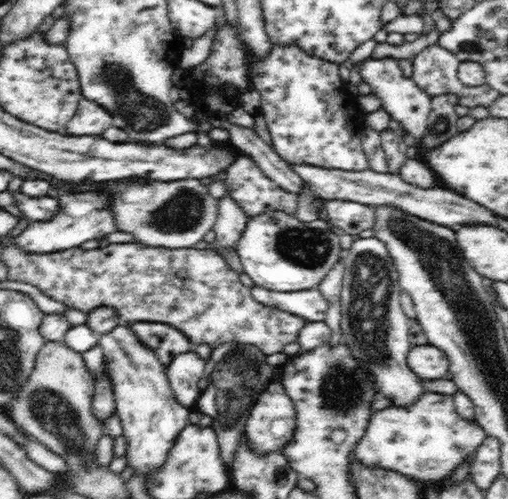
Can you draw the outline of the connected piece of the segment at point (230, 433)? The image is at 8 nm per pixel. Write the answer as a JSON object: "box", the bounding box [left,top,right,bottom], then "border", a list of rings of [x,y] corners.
{"box":[194,342,279,472],"border":[[[225,342],[213,348],[210,359],[203,370],[204,383],[194,409],[212,418],[210,427],[215,431],[219,441],[220,456],[227,472],[230,470],[237,445],[243,437],[247,417],[259,395],[267,385],[278,379],[279,368],[265,362],[267,354],[252,346],[239,342]]]}

